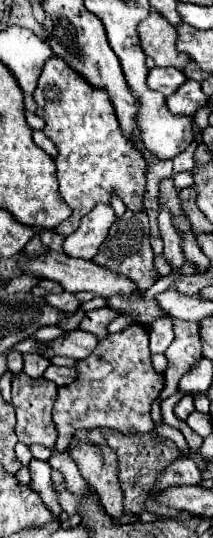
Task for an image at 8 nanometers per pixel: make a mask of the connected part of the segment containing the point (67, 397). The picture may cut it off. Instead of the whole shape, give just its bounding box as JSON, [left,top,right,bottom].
[54,323,164,451]

